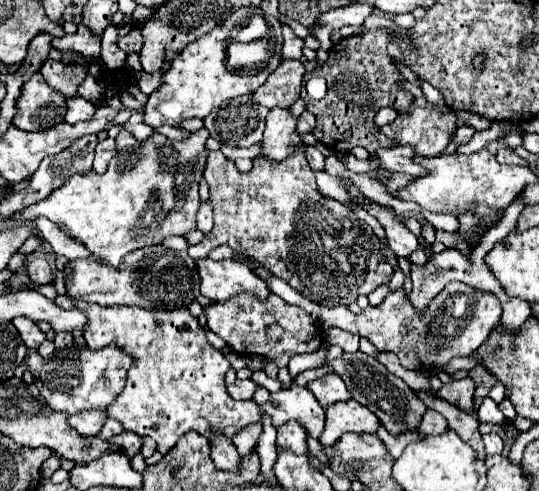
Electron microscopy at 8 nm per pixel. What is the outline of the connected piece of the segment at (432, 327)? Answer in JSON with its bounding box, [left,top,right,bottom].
[251,261,501,371]

